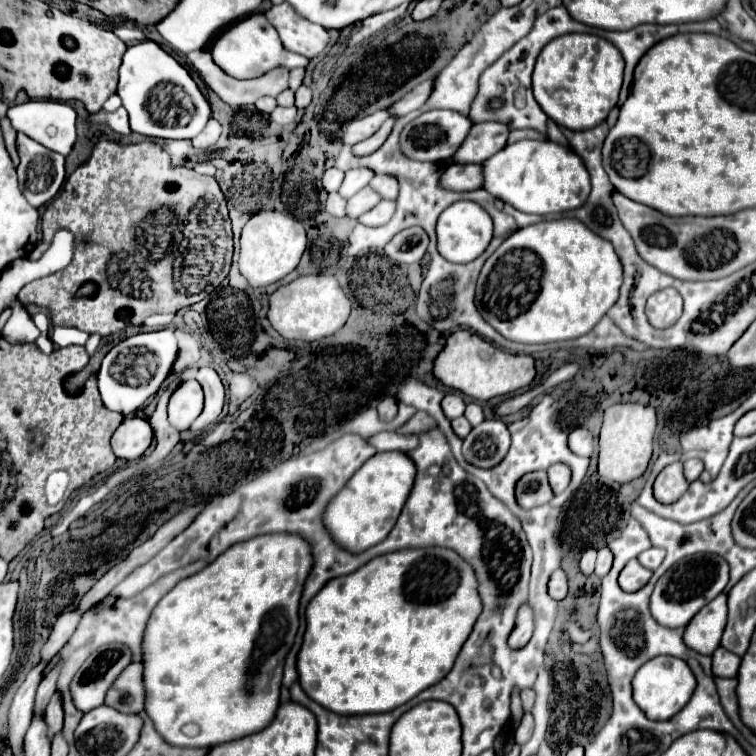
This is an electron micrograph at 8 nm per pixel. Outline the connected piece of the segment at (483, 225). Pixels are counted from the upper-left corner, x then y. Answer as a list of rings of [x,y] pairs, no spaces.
[[[457,201],[451,207],[447,207],[437,221],[437,251],[443,259],[451,263],[469,263],[485,251],[485,247],[491,241],[491,235],[493,223],[487,211],[473,201]]]

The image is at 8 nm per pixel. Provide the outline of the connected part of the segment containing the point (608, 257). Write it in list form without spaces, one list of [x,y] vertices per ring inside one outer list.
[[[575,219],[543,221],[517,229],[485,261],[477,279],[475,305],[479,307],[483,319],[491,327],[495,327],[495,331],[499,331],[505,339],[511,339],[515,343],[533,345],[569,341],[589,333],[599,323],[599,319],[619,299],[621,283],[621,261],[609,241],[599,239],[593,231],[589,231],[581,221]]]

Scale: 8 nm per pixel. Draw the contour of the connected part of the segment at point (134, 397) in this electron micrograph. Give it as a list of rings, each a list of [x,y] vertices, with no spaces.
[[[171,329],[139,333],[117,343],[105,355],[101,369],[97,373],[99,391],[105,407],[123,415],[141,409],[147,403],[147,399],[153,397],[161,387],[161,383],[165,381],[175,357],[177,357],[177,339]]]

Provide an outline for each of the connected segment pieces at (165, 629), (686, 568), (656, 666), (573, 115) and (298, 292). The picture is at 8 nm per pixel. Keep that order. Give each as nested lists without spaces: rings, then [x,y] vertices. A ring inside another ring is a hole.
[[[273,533],[273,535],[259,535],[249,541],[237,543],[227,549],[227,553],[219,555],[213,563],[209,563],[203,571],[187,577],[185,581],[179,581],[153,609],[145,635],[143,635],[143,685],[145,685],[145,713],[153,721],[155,731],[163,735],[163,739],[173,747],[217,747],[219,743],[229,743],[231,739],[243,739],[247,735],[253,735],[255,731],[263,731],[263,727],[271,725],[271,719],[275,719],[275,711],[279,709],[279,691],[281,691],[281,677],[283,677],[283,663],[285,655],[289,653],[297,627],[299,627],[299,599],[303,591],[303,583],[311,571],[311,553],[309,545],[303,543],[299,535],[287,535],[287,533]],[[187,723],[195,723],[199,727],[197,735],[185,735],[183,727]]]
[[[691,555],[681,561],[677,561],[667,573],[657,581],[649,611],[653,619],[663,627],[685,627],[701,607],[705,607],[709,601],[713,601],[727,585],[729,581],[729,565],[725,559],[717,555]]]
[[[667,655],[655,657],[647,661],[633,677],[633,701],[639,705],[639,709],[645,711],[649,719],[655,721],[667,721],[675,713],[679,713],[691,699],[693,689],[695,689],[695,677],[689,665],[677,657],[667,657]]]
[[[569,33],[547,43],[533,71],[533,95],[545,115],[571,131],[597,127],[617,105],[623,83],[623,57],[607,39]]]
[[[303,275],[291,281],[289,285],[279,287],[269,299],[269,313],[267,319],[271,321],[273,329],[285,339],[299,339],[299,341],[317,341],[323,337],[333,335],[339,331],[351,311],[351,303],[343,289],[339,287],[333,275]]]

